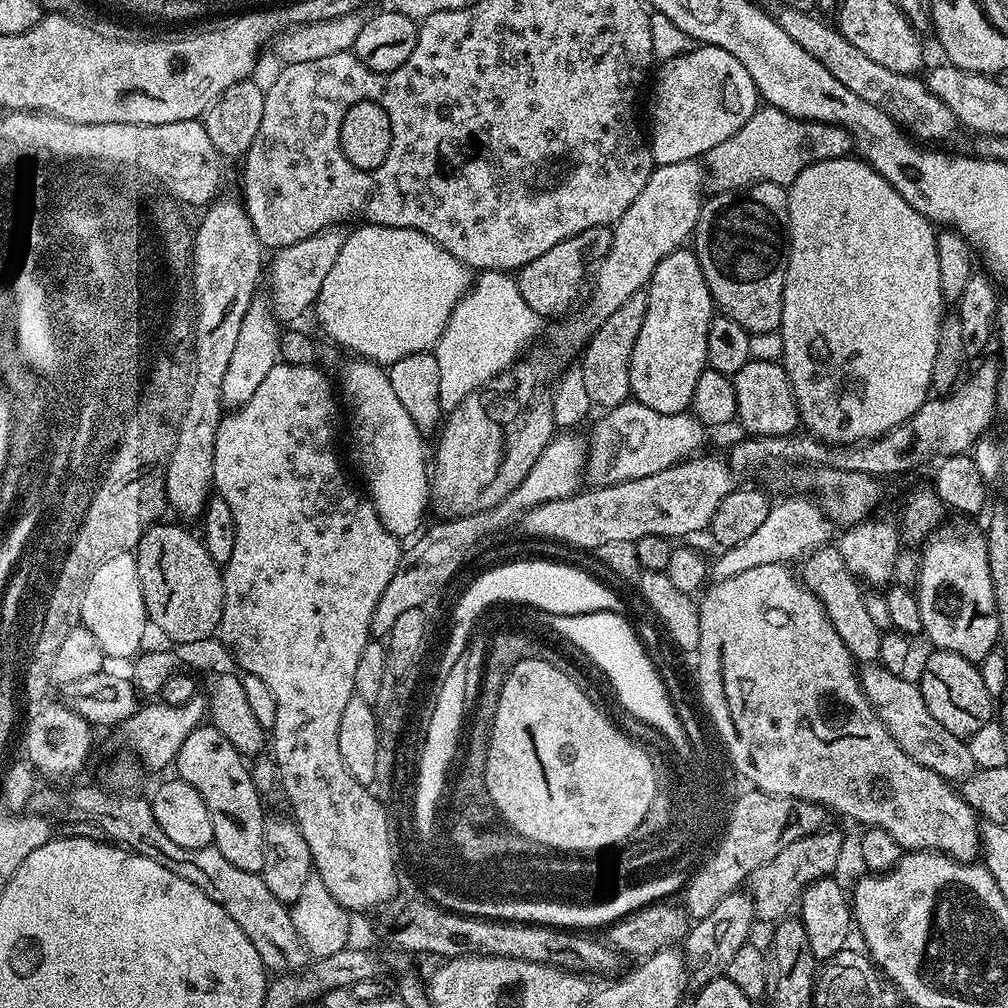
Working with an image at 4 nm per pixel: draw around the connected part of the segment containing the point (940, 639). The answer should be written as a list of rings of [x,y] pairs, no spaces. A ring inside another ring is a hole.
[[[964,522],[968,524],[948,524],[936,529],[931,536],[928,537],[923,545],[924,552],[919,553],[920,558],[920,581],[915,586],[915,594],[918,598],[918,610],[922,610],[922,626],[924,627],[923,635],[928,636],[928,640],[932,643],[933,649],[941,648],[942,650],[950,650],[954,654],[962,654],[962,658],[973,662],[979,662],[982,658],[991,655],[997,647],[1000,639],[1000,623],[998,622],[998,610],[996,609],[996,599],[994,598],[994,586],[990,578],[990,566],[988,565],[988,555],[986,554],[986,538],[983,531],[978,527],[975,528],[972,522]]]

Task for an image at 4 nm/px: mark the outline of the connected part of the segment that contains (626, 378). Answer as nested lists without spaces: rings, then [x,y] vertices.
[[[641,290],[630,294],[597,332],[589,335],[584,348],[584,361],[579,361],[582,379],[586,381],[586,390],[590,394],[590,402],[597,409],[617,408],[619,404],[629,403],[632,396],[630,386],[630,354],[634,350],[634,342],[638,342],[638,330],[642,330],[642,322],[646,322],[648,309],[648,293]]]

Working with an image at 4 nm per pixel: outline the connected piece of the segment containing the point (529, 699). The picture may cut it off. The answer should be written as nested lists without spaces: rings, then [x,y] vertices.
[[[522,661],[518,666],[513,666],[512,674],[504,678],[504,683],[499,688],[498,710],[494,714],[488,735],[484,781],[488,791],[487,799],[491,804],[503,806],[506,818],[504,823],[515,832],[523,832],[525,838],[560,854],[588,854],[584,852],[596,852],[599,848],[620,844],[624,839],[637,835],[632,825],[636,821],[643,821],[644,810],[648,808],[648,801],[652,800],[652,768],[648,768],[648,760],[644,760],[644,756],[640,756],[640,752],[636,752],[632,744],[624,743],[624,738],[621,739],[609,728],[609,722],[604,724],[604,720],[600,720],[602,716],[596,716],[596,712],[592,712],[592,704],[588,704],[588,700],[584,700],[584,696],[580,696],[580,692],[576,692],[576,688],[572,688],[572,684],[564,680],[564,676],[560,676],[563,670],[552,672],[552,668],[544,668],[544,664],[526,664]]]

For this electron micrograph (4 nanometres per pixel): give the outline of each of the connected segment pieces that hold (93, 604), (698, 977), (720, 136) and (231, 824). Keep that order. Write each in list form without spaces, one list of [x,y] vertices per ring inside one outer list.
[[[124,553],[109,560],[96,572],[83,601],[80,621],[98,638],[98,644],[107,659],[130,660],[141,651],[142,640],[148,631],[148,619],[133,553]]]
[[[737,890],[722,898],[711,910],[710,914],[697,919],[689,927],[688,935],[682,941],[682,955],[686,969],[686,980],[693,989],[698,990],[706,986],[706,982],[725,975],[734,959],[734,954],[742,950],[742,946],[749,943],[752,924],[757,923],[756,906],[747,891]]]
[[[712,44],[696,46],[692,51],[681,54],[678,57],[672,57],[663,61],[655,69],[652,84],[652,136],[650,132],[650,147],[652,150],[653,161],[657,165],[673,164],[674,162],[686,162],[687,160],[699,161],[710,150],[714,150],[714,146],[718,146],[718,142],[726,142],[726,138],[730,138],[730,134],[738,134],[738,130],[742,130],[742,126],[748,119],[755,114],[758,107],[758,93],[754,82],[750,78],[750,74],[746,74],[746,66],[742,66],[742,62],[738,62],[738,58],[734,58],[734,54],[726,54],[726,50],[715,48]]]
[[[201,726],[188,735],[186,742],[178,750],[174,761],[175,775],[185,780],[206,802],[206,810],[210,810],[210,822],[214,826],[212,844],[226,856],[226,858],[240,867],[242,870],[260,873],[264,869],[264,843],[262,842],[262,830],[266,819],[266,811],[260,805],[260,794],[256,790],[256,784],[248,773],[245,757],[235,749],[229,738],[223,735],[213,726]]]

